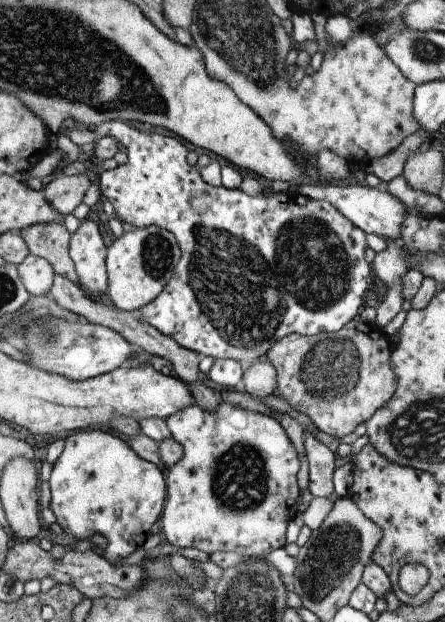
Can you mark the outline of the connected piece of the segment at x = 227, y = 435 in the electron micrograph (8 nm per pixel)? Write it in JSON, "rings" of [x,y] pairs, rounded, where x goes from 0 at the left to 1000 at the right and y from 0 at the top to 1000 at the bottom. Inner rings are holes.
{"rings":[[[490,645],[485,658],[458,658],[454,648],[427,648],[413,658],[396,661],[391,667],[373,670],[373,686],[382,693],[382,706],[396,709],[409,719],[409,735],[387,751],[378,751],[369,757],[373,799],[369,799],[369,815],[364,815],[364,828],[360,828],[360,850],[364,850],[360,863],[364,863],[364,870],[378,879],[391,879],[391,883],[400,879],[400,883],[454,886],[467,895],[485,886],[499,886],[499,889],[530,889],[530,892],[544,892],[544,895],[562,899],[562,895],[589,895],[589,892],[602,892],[620,883],[634,883],[643,876],[643,844],[665,828],[661,812],[665,812],[665,802],[674,796],[665,764],[674,757],[674,741],[670,741],[661,715],[643,703],[629,680],[616,677],[616,670],[602,670],[602,667],[589,667],[589,664],[575,664],[575,661],[557,661],[557,658],[544,658],[535,651],[517,651],[508,645]]]}

